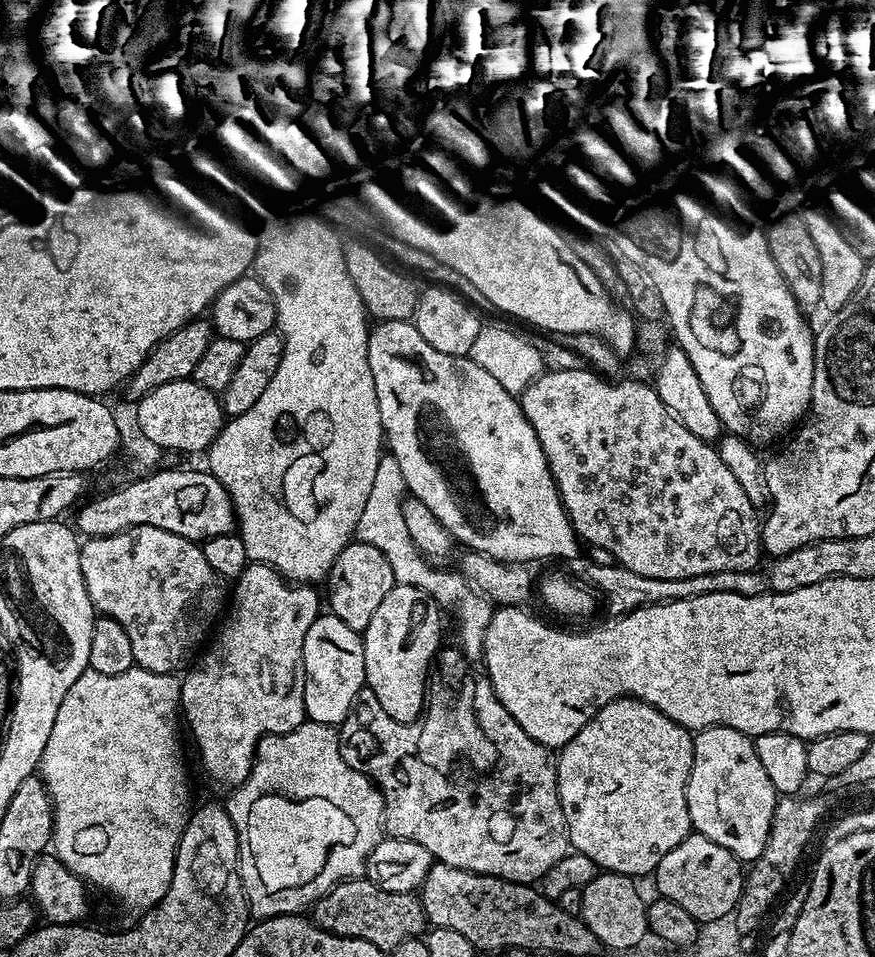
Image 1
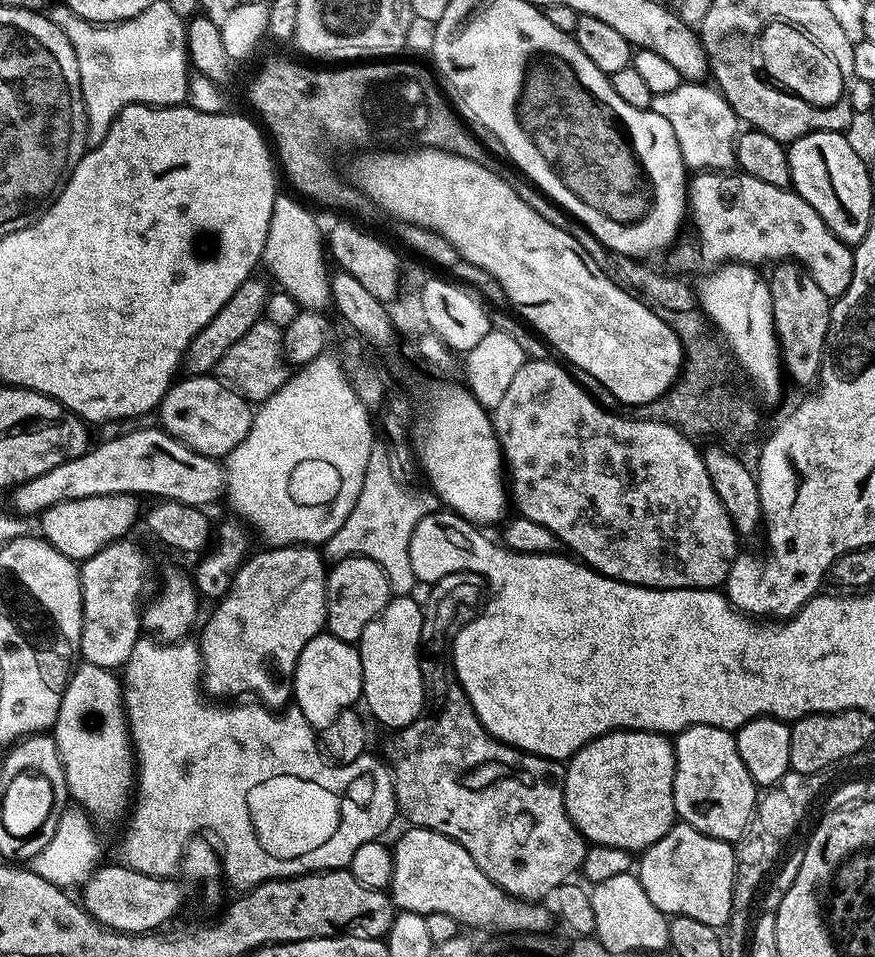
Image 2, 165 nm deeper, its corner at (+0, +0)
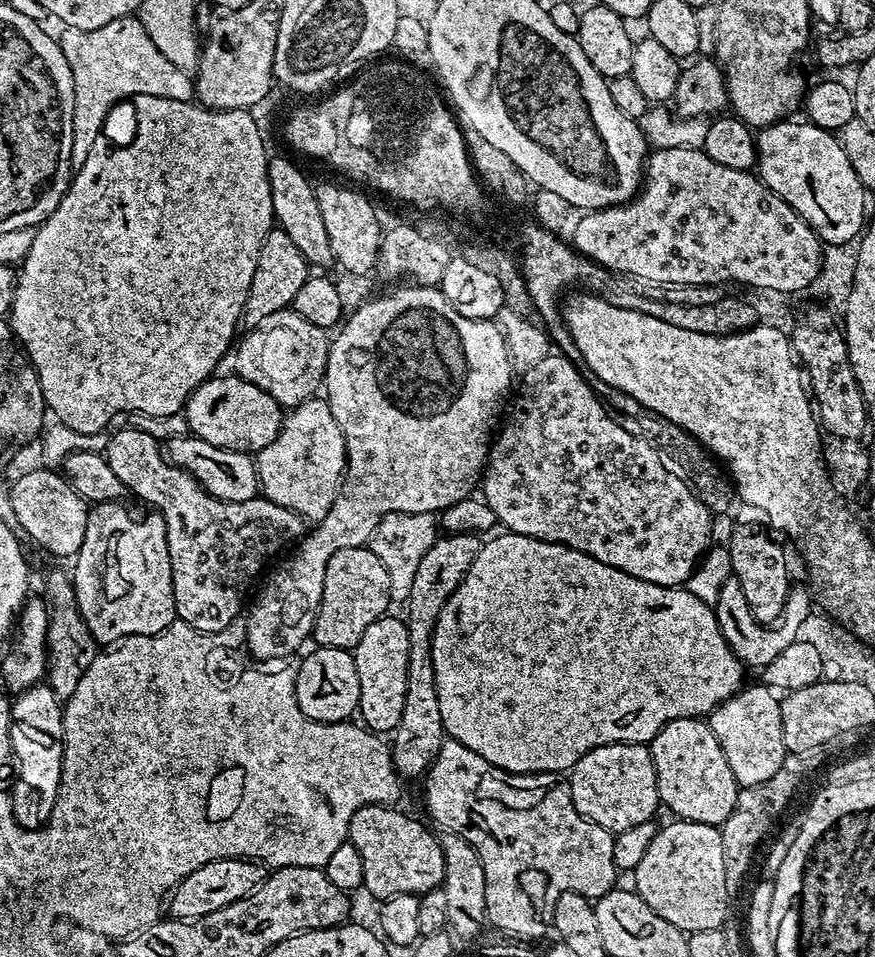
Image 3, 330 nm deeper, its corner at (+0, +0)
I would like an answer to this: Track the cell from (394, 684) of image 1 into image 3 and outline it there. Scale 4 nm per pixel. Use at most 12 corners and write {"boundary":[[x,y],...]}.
{"boundary":[[385,614],[354,649],[358,716],[395,732],[406,702],[408,625]]}

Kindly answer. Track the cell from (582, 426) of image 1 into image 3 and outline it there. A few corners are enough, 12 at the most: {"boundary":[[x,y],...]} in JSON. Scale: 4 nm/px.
{"boundary":[[564,356],[519,377],[483,501],[687,585],[713,513]]}

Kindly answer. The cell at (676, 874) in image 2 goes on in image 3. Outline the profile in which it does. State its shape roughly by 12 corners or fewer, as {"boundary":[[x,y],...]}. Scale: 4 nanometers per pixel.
{"boundary":[[661,827],[634,891],[685,934],[723,929],[719,827]]}

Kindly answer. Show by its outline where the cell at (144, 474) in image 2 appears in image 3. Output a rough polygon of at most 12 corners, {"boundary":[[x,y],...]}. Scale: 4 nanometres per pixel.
{"boundary":[[187,434],[166,458],[222,502],[261,495],[249,453]]}

